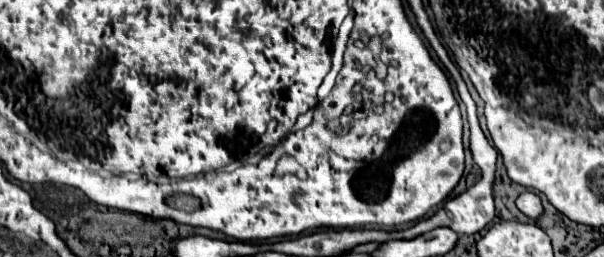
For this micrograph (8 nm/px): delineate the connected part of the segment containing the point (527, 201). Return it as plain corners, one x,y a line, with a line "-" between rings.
522,192
516,198
516,208
532,220
536,220
542,214
542,202
534,192

